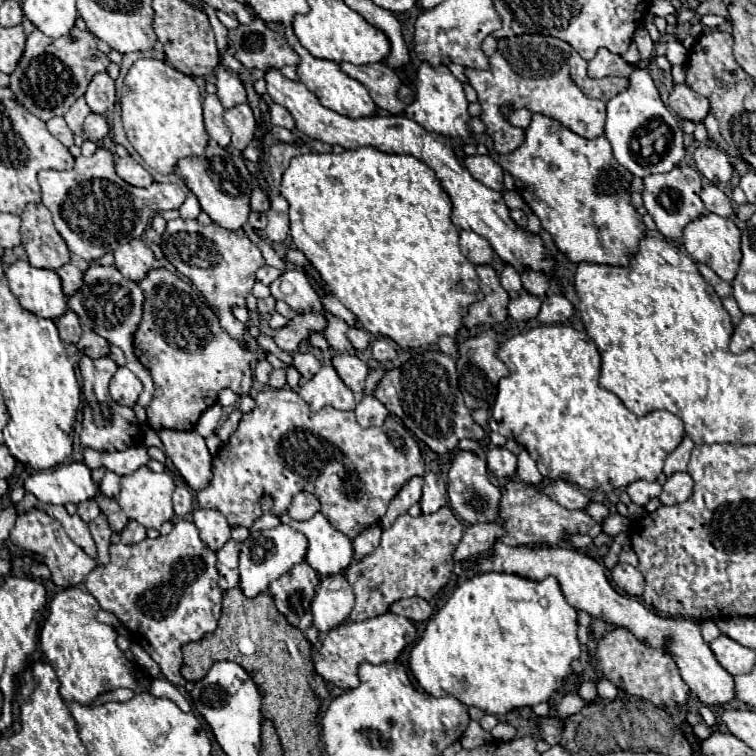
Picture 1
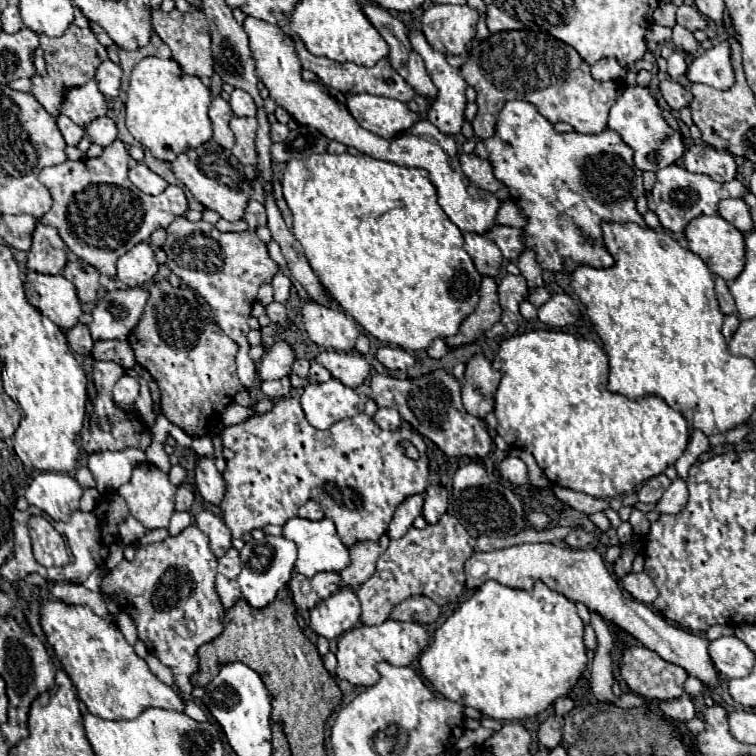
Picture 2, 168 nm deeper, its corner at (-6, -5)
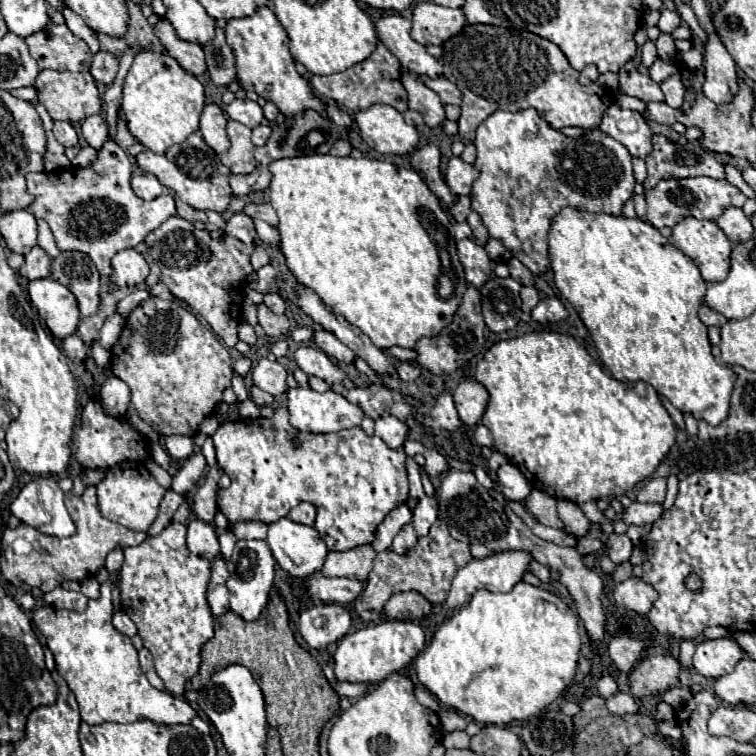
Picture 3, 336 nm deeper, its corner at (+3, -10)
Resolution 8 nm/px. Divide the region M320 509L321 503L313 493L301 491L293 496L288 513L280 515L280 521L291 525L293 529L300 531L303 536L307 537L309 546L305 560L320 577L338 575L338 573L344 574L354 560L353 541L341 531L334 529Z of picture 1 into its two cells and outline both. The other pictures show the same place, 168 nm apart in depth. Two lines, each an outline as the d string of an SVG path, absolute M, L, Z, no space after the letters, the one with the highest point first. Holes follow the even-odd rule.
M301 491L293 496L287 516L295 521L307 521L320 512L320 509L321 503L313 493Z
M322 512L307 521L295 521L283 514L280 521L307 537L309 546L305 560L320 577L344 574L354 560L353 541L334 529Z

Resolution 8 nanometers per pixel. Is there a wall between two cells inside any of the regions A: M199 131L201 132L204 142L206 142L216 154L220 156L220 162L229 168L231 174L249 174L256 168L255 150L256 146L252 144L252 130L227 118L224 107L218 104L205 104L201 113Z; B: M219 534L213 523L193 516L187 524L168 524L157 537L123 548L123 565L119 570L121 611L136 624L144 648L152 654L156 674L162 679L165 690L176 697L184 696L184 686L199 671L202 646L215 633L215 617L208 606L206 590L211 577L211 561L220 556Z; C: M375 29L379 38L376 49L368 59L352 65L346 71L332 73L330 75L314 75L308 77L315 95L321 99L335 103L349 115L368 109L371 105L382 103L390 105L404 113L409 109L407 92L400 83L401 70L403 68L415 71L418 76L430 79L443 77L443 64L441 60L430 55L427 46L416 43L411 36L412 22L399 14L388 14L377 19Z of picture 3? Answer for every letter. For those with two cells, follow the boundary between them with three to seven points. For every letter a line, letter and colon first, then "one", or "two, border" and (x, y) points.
A: two, border (229, 120), (224, 127), (229, 146), (224, 152), (219, 154)
B: two, border (187, 524), (186, 545), (194, 553), (203, 556), (210, 562)
C: two, border (379, 42), (393, 54), (402, 68)

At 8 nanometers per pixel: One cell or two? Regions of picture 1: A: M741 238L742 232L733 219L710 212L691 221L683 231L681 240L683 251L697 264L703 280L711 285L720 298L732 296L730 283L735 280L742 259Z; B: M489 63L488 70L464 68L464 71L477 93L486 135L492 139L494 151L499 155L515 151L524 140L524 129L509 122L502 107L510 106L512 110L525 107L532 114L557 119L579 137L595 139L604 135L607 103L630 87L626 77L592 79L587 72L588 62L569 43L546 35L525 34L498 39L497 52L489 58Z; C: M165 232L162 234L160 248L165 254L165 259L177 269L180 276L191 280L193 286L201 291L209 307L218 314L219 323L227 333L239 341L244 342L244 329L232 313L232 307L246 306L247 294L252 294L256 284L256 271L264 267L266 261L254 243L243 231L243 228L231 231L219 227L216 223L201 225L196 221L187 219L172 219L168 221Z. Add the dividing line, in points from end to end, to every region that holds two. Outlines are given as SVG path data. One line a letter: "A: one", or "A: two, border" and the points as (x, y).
A: two, border (697, 264), (699, 262), (706, 264), (720, 278), (729, 283)
B: one
C: one

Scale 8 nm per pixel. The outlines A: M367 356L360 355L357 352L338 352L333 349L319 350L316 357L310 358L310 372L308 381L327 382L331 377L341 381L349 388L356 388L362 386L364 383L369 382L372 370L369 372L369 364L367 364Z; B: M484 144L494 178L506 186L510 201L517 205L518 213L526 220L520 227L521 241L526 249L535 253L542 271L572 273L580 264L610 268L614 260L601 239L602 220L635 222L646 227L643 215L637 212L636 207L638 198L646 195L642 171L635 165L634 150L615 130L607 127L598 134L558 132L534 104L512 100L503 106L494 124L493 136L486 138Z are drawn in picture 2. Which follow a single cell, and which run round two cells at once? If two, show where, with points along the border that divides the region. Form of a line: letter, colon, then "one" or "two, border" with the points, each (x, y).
A: two, border (312, 358), (320, 363), (331, 376)
B: one

